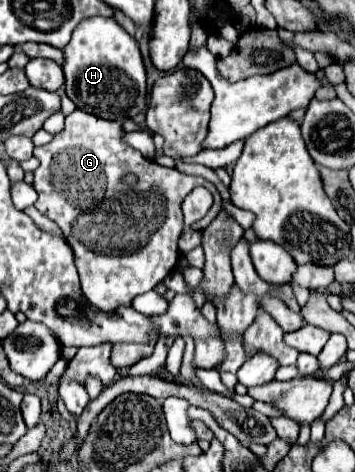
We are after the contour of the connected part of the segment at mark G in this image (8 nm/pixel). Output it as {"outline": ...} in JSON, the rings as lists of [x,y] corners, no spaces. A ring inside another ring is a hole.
{"outline":[[[74,110],[68,114],[64,130],[58,132],[50,144],[38,146],[34,150],[34,156],[40,160],[40,166],[34,172],[34,188],[38,188],[38,202],[34,206],[60,226],[64,238],[72,246],[86,300],[94,308],[108,314],[116,314],[116,310],[122,306],[132,306],[132,300],[136,296],[152,290],[158,282],[174,272],[180,258],[178,240],[184,232],[184,216],[180,206],[196,186],[208,188],[214,196],[214,204],[202,220],[192,224],[194,230],[206,228],[222,208],[222,198],[212,182],[200,176],[186,176],[176,168],[158,166],[154,160],[144,158],[138,150],[122,142],[120,122],[102,120],[88,112]],[[128,174],[136,176],[134,186],[124,182]]]}

